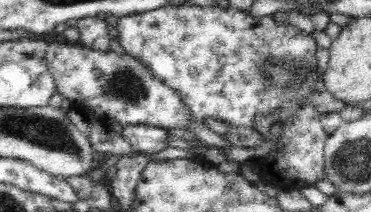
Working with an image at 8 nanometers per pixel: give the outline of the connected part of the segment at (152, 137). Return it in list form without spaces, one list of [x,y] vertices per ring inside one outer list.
[[[143,123],[122,126],[122,138],[130,145],[130,150],[155,154],[167,147],[168,133],[166,129],[146,126]]]

